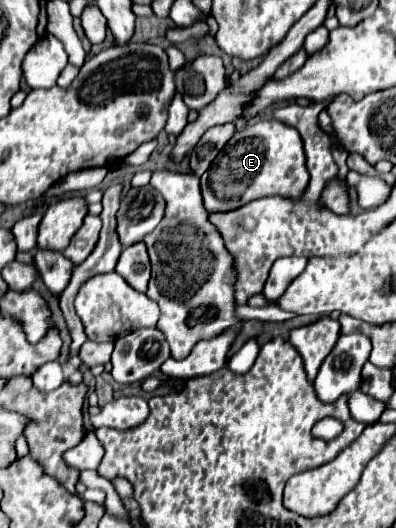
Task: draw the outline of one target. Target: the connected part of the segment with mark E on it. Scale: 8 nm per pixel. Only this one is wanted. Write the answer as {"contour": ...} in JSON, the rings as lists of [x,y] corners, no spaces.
{"contour":[[[269,119],[237,131],[213,165],[201,175],[201,193],[207,211],[231,211],[259,197],[297,197],[309,181],[299,131]]]}

